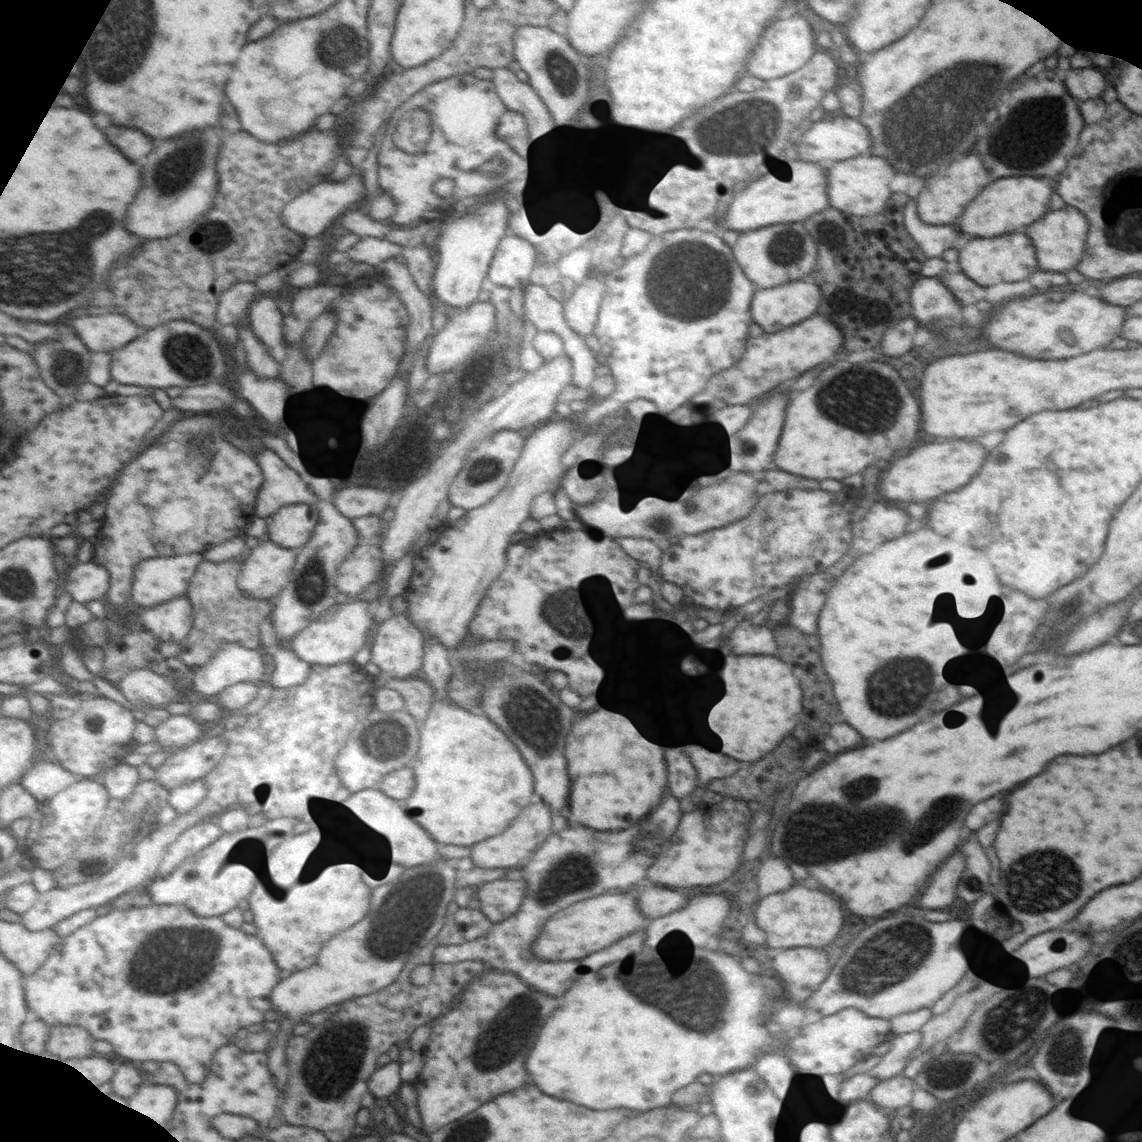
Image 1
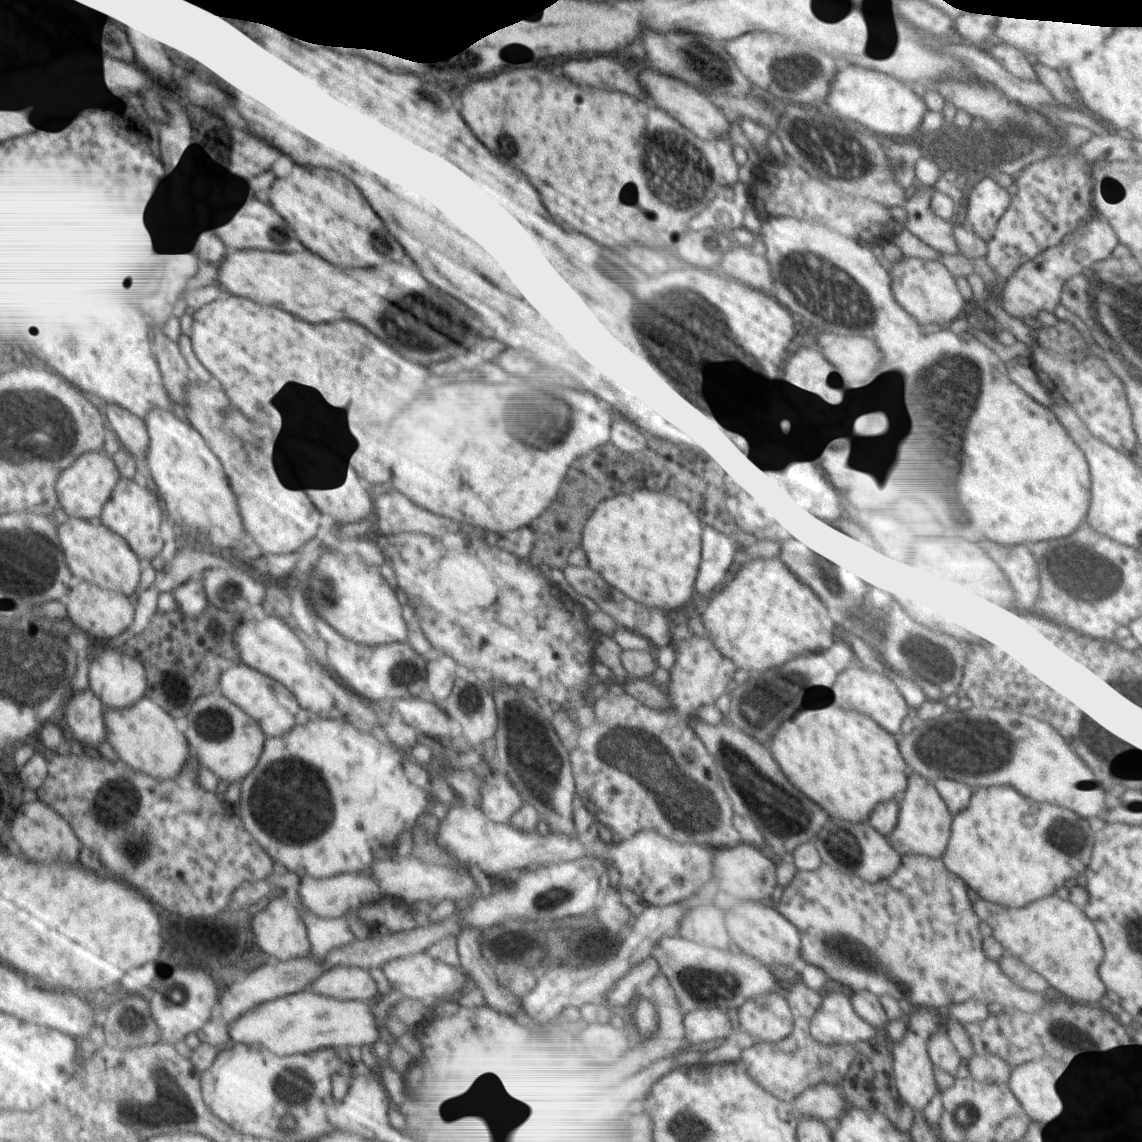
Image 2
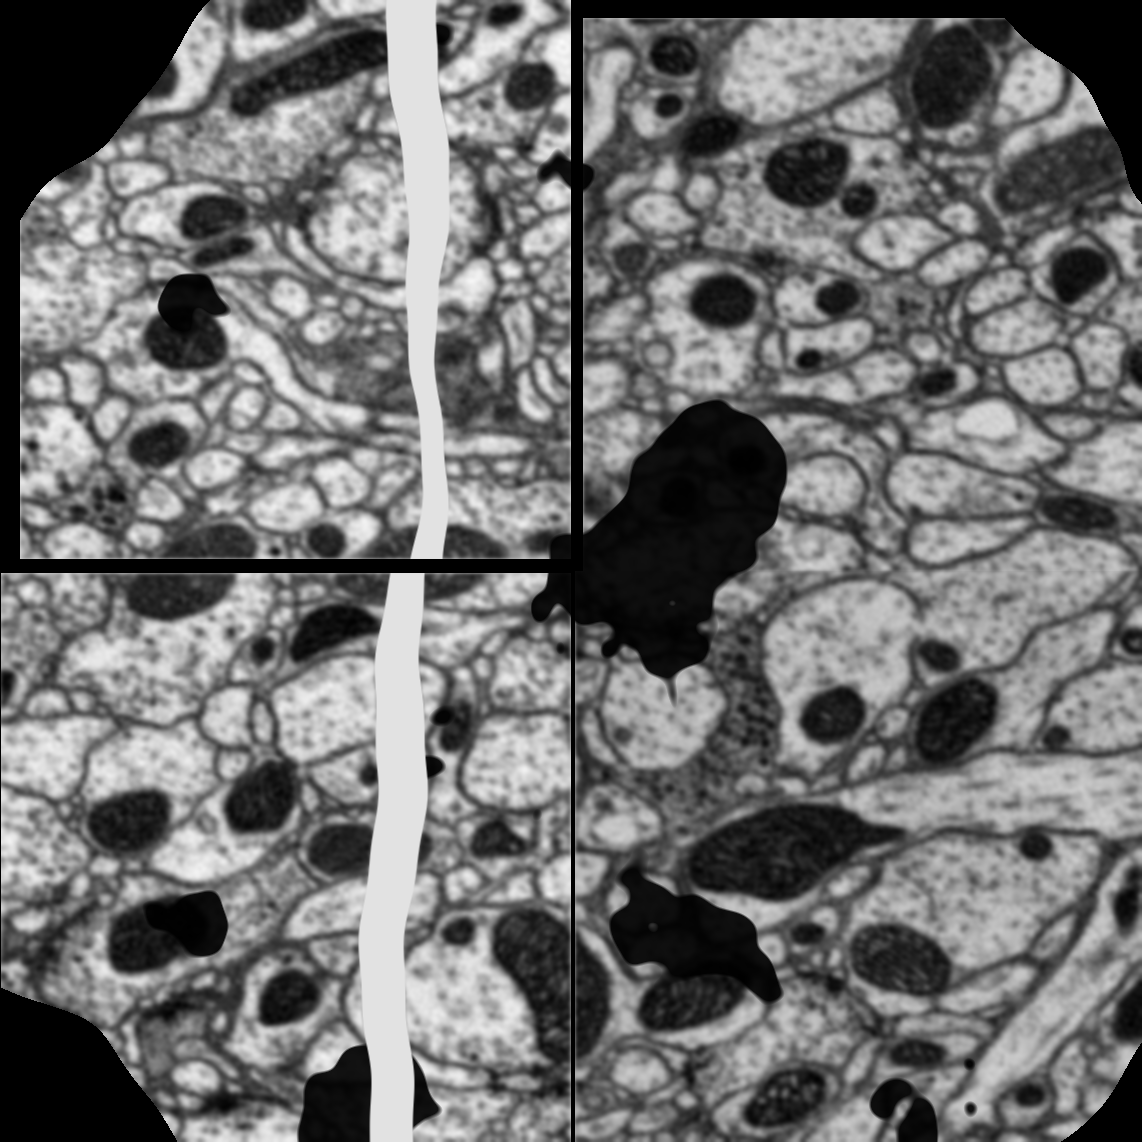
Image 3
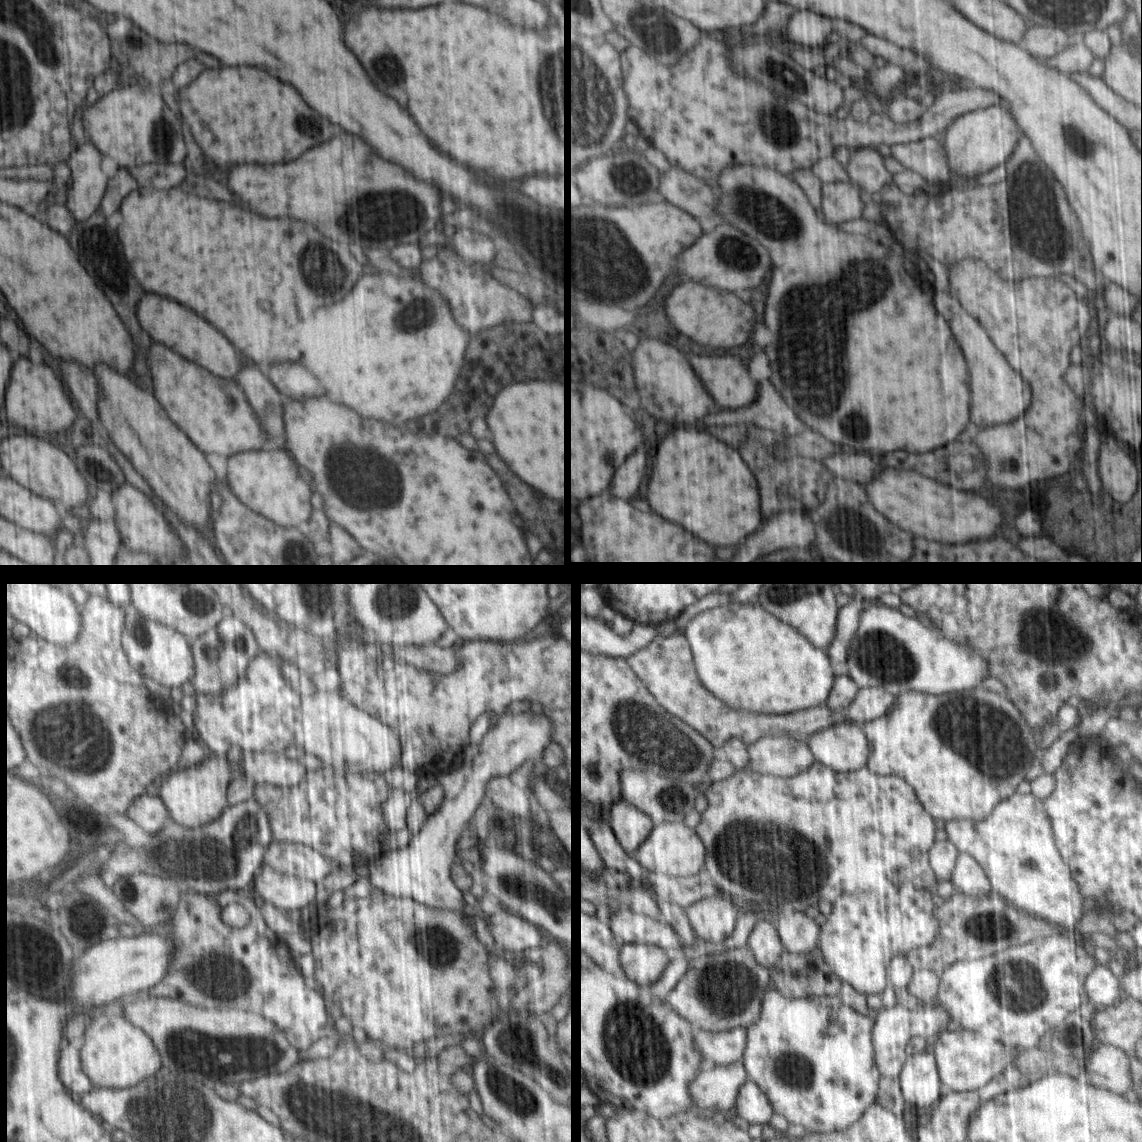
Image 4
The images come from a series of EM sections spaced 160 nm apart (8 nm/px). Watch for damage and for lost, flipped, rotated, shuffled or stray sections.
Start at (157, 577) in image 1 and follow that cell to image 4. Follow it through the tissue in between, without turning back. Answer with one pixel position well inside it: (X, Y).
(716, 1088)

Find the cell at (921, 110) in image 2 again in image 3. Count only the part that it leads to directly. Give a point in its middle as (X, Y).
(845, 1134)

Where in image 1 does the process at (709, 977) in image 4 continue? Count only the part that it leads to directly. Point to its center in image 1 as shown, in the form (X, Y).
(220, 613)

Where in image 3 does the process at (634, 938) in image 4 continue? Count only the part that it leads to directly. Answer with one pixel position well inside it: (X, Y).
(280, 416)

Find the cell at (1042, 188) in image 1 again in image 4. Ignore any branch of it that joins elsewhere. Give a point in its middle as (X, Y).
(36, 465)

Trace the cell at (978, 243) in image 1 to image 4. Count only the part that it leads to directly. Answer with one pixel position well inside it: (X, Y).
(36, 404)

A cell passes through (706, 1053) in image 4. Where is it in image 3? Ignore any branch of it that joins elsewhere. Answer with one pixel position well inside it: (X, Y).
(107, 417)

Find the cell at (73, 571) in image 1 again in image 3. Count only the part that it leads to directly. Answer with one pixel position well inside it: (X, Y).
(45, 384)

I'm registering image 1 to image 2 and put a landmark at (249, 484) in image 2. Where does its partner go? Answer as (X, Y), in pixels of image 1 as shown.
(985, 383)

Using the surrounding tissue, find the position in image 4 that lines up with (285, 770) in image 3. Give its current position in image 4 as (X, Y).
(853, 651)

